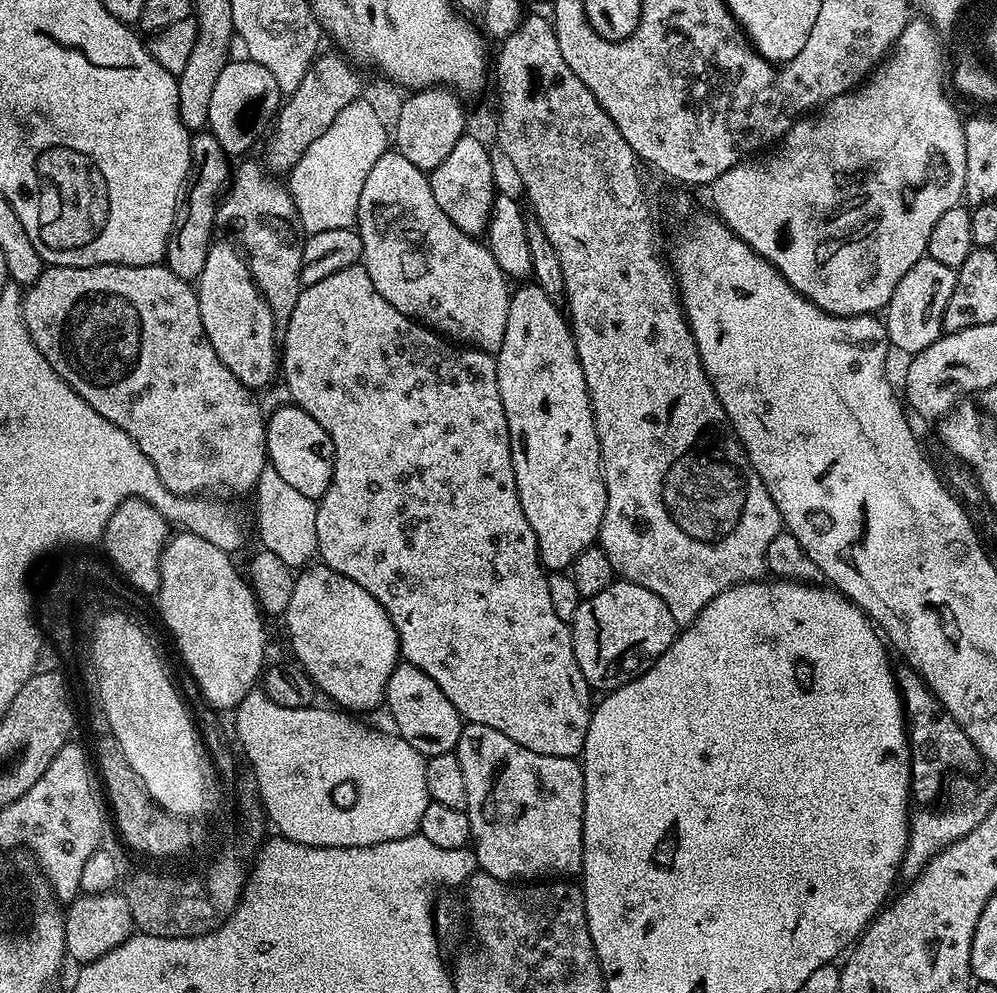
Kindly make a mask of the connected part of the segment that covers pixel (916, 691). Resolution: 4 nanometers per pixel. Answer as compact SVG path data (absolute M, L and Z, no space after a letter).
M900 666L895 669L896 684L900 687L900 699L904 702L904 714L908 721L908 747L912 753L912 783L910 792L920 802L932 802L944 784L947 768L970 768L981 755L970 742L966 730L942 706L942 702L930 690L914 669Z

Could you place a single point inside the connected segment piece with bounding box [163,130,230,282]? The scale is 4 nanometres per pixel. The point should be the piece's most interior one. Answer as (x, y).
(208, 180)

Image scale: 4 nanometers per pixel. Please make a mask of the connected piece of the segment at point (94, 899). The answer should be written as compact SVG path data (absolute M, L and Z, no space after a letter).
M123 891L89 892L81 894L67 905L64 912L64 950L69 961L77 960L77 965L83 966L102 958L102 954L110 954L134 935L134 925L130 914L130 902Z

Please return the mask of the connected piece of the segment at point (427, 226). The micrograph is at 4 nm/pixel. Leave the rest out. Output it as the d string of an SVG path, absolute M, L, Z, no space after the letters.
M395 150L384 152L382 158L378 158L378 162L374 162L370 174L366 174L366 186L362 186L362 198L358 198L355 227L362 238L362 250L364 251L362 263L366 274L370 274L370 282L374 282L374 290L378 290L378 294L382 294L382 298L386 298L386 302L390 302L390 306L394 306L394 310L443 334L449 341L459 342L469 348L478 348L482 352L495 354L500 351L502 338L506 338L506 314L510 295L509 277L505 276L503 270L498 266L498 262L494 262L494 254L488 249L487 243L481 242L475 236L467 236L462 229L454 226L454 222L450 222L450 218L446 218L442 206L438 206L438 202L434 198L429 173L418 170L418 166L414 166L414 162L409 162L407 158L402 158L400 152Z

